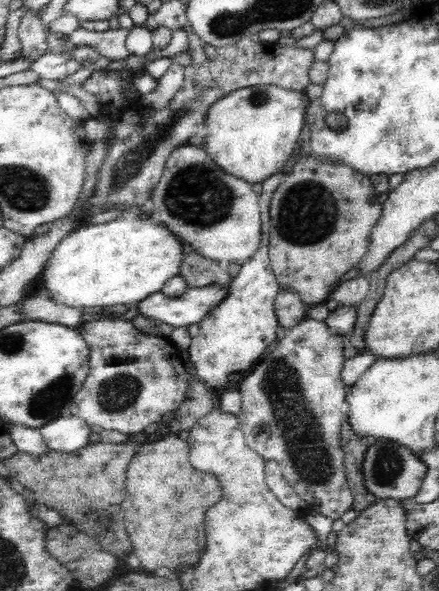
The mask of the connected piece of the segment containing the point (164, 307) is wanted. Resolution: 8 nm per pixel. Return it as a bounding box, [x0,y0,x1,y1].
[134,286,231,328]

